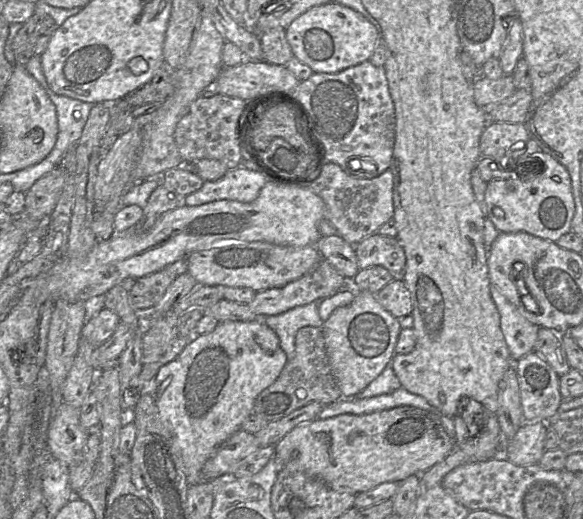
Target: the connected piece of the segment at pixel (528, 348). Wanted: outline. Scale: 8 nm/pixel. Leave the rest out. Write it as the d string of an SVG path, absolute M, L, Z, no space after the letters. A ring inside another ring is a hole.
M490 284L490 295L499 313L500 328L510 356L518 361L534 351L540 327L526 319L493 284Z

